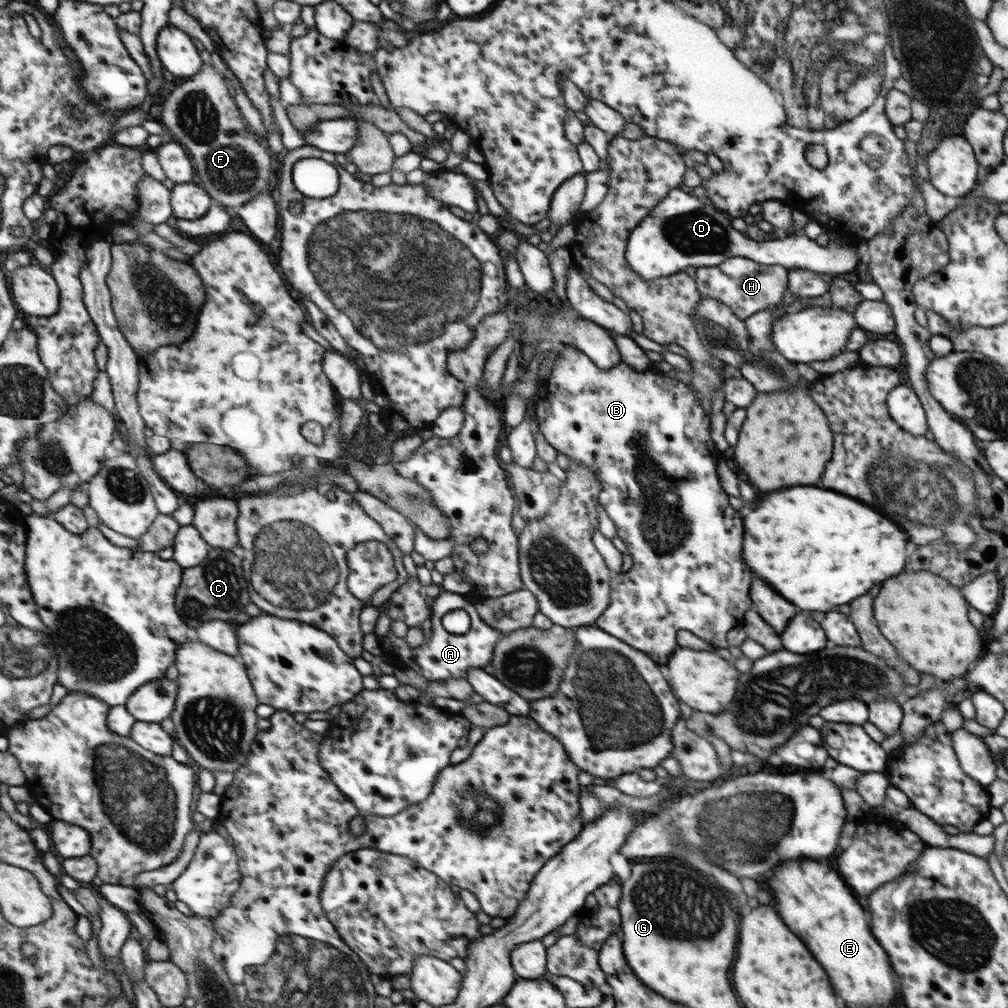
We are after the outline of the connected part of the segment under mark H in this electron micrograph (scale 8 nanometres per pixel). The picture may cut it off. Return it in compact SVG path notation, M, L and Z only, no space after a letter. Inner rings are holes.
M730 257L723 263L712 267L700 267L695 278L702 296L719 300L744 320L765 308L776 310L782 306L784 294L789 292L789 269L780 265L766 266L746 257Z

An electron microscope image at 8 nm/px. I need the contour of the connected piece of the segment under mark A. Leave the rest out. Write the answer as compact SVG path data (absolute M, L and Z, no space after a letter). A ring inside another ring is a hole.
M443 590L440 595L434 599L432 604L432 634L429 641L424 641L419 647L412 648L408 646L405 637L396 637L390 631L382 639L383 654L390 658L390 663L402 668L412 668L427 678L428 681L441 681L449 678L467 678L469 668L486 668L488 662L493 659L493 650L498 644L500 638L504 636L501 632L492 628L481 619L477 612L476 605L458 593L452 593ZM452 610L464 610L471 619L471 627L466 634L450 634L443 626L442 619L444 614Z

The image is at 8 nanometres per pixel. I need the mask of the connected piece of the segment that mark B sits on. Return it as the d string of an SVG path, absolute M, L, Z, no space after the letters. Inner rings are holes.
M561 344L557 346L557 351L552 374L545 383L538 387L538 392L534 397L535 420L539 431L557 451L568 456L570 462L588 466L596 476L602 476L602 480L606 480L606 492L601 492L599 501L604 512L614 522L617 536L626 544L626 548L633 558L633 567L623 573L623 576L615 577L610 607L600 616L596 626L618 637L618 640L625 641L632 648L645 652L652 660L657 661L658 664L664 664L664 666L669 662L670 654L673 655L679 648L676 643L678 630L690 630L692 634L706 640L716 649L729 648L729 632L744 622L744 614L752 608L752 602L748 596L752 572L748 570L748 566L742 560L742 538L744 538L742 516L734 508L730 508L728 494L722 490L720 480L716 476L716 458L720 452L716 450L716 444L710 438L710 416L706 414L702 405L698 404L697 396L692 388L680 382L676 377L670 377L654 368L637 371L622 362L612 369L604 371L598 369L598 366L594 365L594 362L585 353L576 348Z

